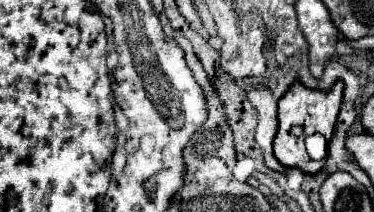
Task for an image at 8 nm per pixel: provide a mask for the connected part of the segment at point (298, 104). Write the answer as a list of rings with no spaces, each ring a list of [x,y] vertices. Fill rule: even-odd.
[[[295,82],[289,92],[279,100],[279,126],[277,126],[277,134],[273,140],[273,154],[275,158],[289,168],[299,168],[305,174],[317,174],[323,164],[323,160],[311,160],[309,154],[305,152],[305,138],[311,134],[321,134],[325,136],[325,140],[331,140],[335,122],[337,122],[337,114],[339,114],[339,106],[341,106],[341,98],[343,98],[343,84],[335,82],[335,86],[329,92],[321,92],[321,90],[311,90],[305,88],[301,82]]]

